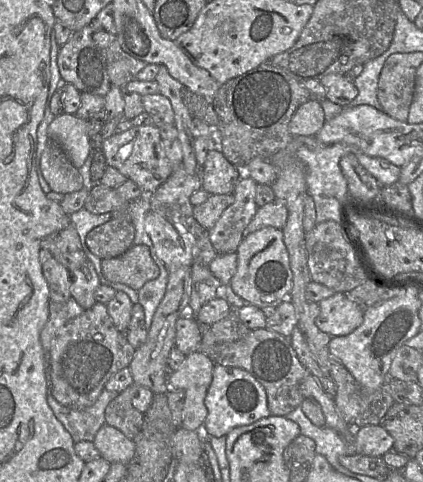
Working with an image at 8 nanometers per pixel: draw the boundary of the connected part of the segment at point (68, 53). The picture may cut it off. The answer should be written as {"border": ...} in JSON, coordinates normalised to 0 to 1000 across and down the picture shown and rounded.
{"border":[[[213,52],[170,66],[161,85],[139,100],[135,114],[135,137],[147,170],[168,172],[187,191],[203,191],[222,197],[248,199],[262,172],[255,160],[251,129],[236,104],[220,85],[222,64]]]}

